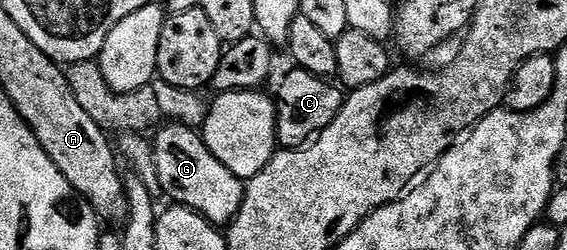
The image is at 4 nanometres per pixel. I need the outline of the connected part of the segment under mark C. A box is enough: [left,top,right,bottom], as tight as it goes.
[274,68,345,150]

